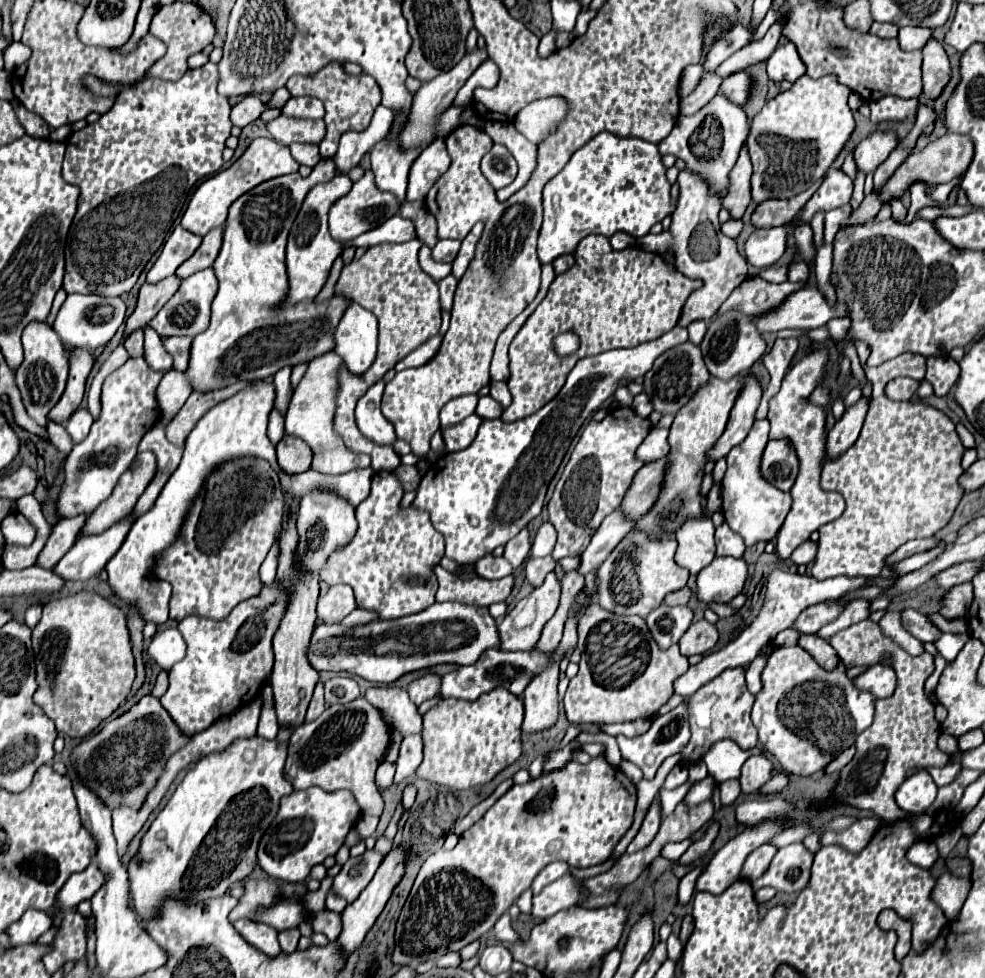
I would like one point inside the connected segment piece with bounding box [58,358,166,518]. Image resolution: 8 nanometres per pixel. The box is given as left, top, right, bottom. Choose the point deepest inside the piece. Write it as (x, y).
(129, 407)

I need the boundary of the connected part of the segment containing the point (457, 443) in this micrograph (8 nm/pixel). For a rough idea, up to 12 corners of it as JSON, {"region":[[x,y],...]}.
{"region":[[468,416],[442,428],[444,452],[466,449],[482,418]]}

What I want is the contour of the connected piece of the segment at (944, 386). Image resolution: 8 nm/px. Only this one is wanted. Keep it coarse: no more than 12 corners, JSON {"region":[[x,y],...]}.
{"region":[[927,358],[925,379],[936,396],[957,382],[960,367],[953,358]]}

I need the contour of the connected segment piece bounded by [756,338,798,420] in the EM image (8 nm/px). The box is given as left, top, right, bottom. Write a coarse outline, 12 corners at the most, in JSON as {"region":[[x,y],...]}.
{"region":[[776,338],[764,356],[770,384],[762,394],[756,418],[766,418],[768,400],[780,382],[798,350],[796,338]]}

